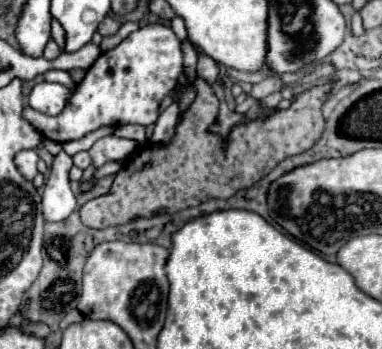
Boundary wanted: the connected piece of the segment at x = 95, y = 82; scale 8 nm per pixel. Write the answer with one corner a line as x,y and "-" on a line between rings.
150,24
132,32
118,48
104,52
86,72
70,104
58,116
48,116
24,106
22,116
44,138
54,142
70,142
86,136
100,126
142,124
150,126
158,118
158,108
164,96
174,88
182,66
180,42
172,28
162,24

